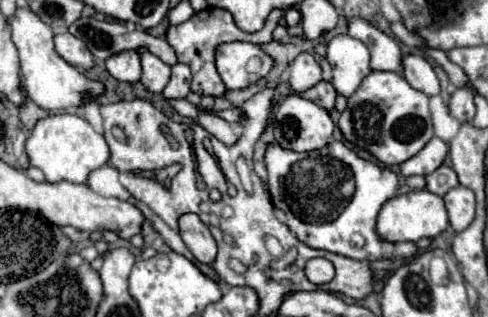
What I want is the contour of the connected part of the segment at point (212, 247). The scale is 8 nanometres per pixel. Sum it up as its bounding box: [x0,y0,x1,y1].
[180,214,218,266]

